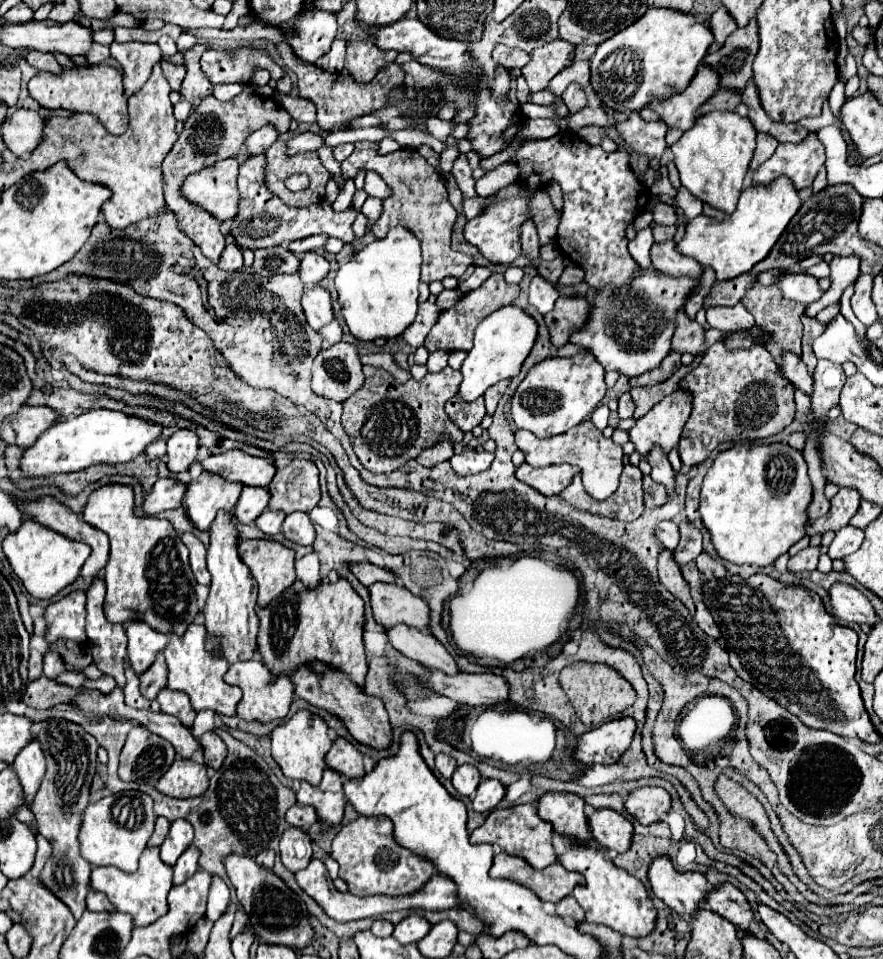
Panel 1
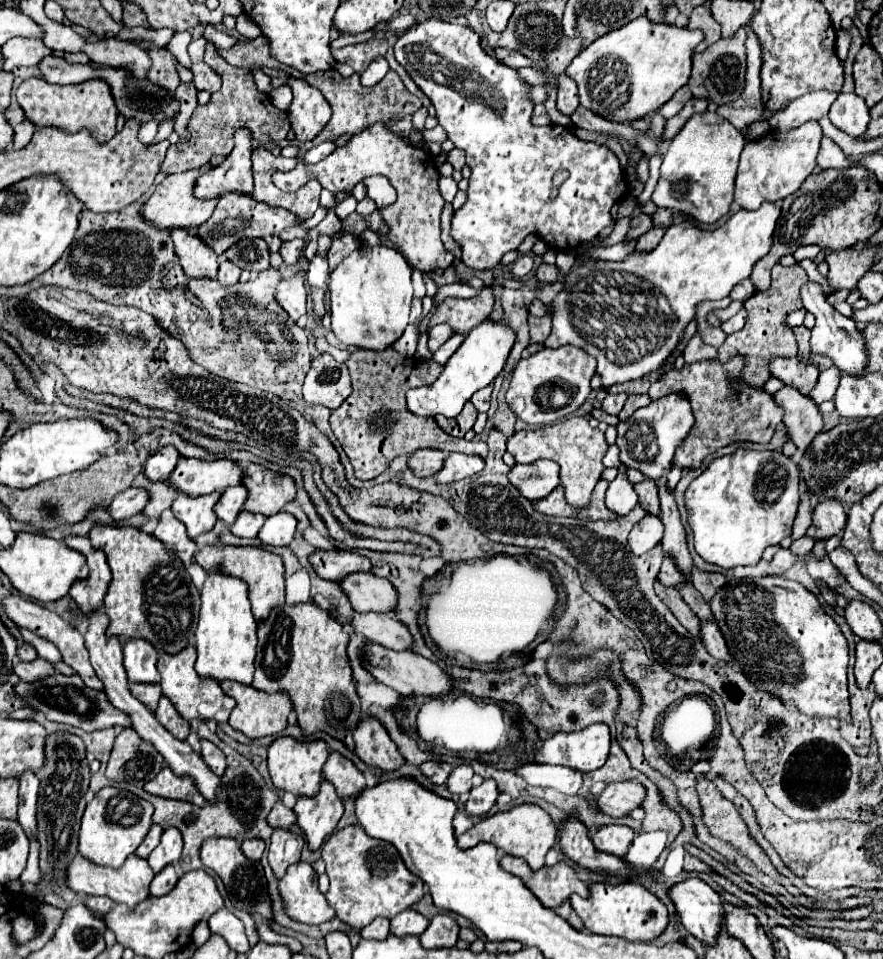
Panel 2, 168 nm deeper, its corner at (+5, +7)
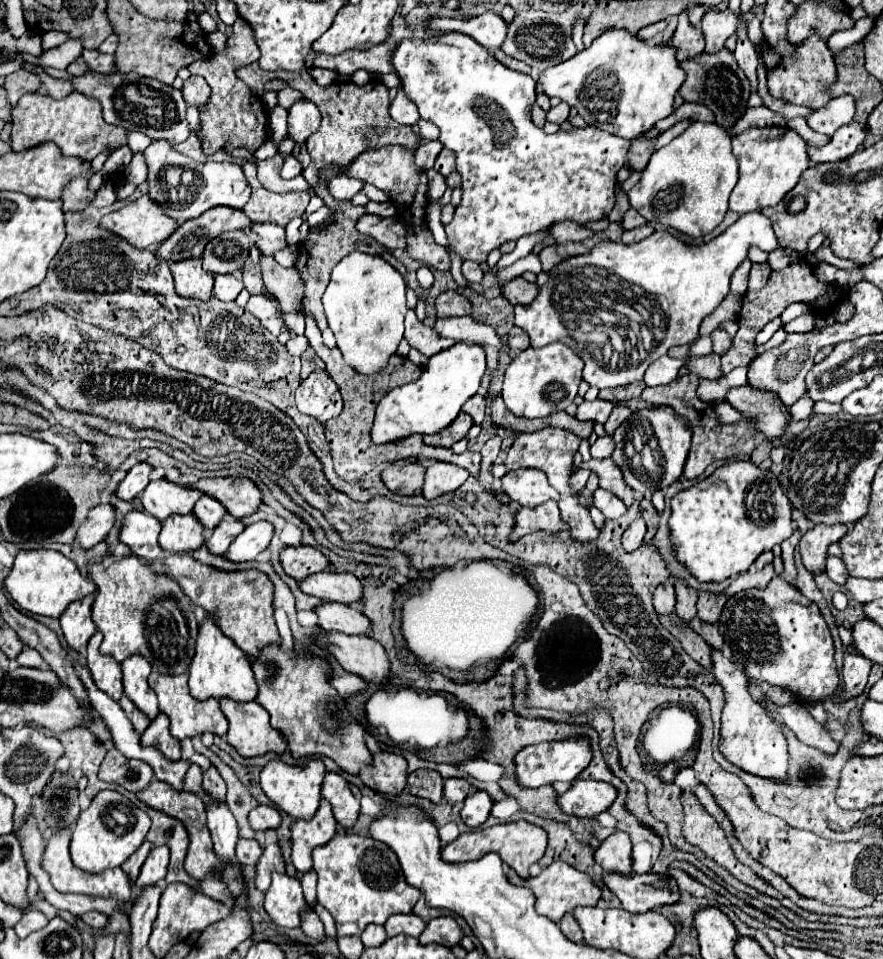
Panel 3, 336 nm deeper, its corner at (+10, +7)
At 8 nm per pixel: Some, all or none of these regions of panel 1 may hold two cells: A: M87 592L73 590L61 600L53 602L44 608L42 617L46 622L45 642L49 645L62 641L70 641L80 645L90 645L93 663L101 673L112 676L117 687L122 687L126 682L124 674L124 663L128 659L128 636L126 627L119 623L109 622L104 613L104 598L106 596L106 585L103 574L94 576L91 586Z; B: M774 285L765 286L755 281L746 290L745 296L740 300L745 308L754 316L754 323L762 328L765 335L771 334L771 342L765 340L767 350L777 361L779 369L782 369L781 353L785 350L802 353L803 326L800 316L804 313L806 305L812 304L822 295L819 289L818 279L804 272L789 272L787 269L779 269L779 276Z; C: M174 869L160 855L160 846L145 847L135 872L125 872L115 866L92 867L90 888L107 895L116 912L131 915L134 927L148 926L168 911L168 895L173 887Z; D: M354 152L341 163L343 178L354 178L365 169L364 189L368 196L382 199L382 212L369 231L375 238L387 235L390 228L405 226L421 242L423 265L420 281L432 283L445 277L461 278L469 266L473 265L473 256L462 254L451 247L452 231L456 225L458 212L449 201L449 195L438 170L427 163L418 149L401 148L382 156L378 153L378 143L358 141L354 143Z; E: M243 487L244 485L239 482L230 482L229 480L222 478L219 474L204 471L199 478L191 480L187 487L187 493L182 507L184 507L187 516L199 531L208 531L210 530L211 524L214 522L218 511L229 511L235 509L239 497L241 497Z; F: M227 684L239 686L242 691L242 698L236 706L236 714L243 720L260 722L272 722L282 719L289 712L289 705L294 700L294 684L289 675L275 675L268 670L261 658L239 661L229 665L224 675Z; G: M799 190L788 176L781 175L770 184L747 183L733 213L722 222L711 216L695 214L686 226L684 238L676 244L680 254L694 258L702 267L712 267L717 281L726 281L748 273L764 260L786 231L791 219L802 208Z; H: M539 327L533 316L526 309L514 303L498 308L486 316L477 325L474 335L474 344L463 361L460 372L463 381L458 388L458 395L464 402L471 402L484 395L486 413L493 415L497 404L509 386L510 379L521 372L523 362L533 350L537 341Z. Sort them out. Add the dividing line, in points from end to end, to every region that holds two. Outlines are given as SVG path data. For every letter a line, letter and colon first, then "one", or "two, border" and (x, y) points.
A: two, border (86, 593), (85, 633), (88, 644)
B: two, border (773, 285), (784, 297), (801, 301), (805, 305)
C: one
D: two, border (366, 171), (374, 170), (389, 189), (389, 193), (382, 199)
E: one
F: one
G: one
H: two, border (509, 379), (505, 378), (494, 383), (484, 395)

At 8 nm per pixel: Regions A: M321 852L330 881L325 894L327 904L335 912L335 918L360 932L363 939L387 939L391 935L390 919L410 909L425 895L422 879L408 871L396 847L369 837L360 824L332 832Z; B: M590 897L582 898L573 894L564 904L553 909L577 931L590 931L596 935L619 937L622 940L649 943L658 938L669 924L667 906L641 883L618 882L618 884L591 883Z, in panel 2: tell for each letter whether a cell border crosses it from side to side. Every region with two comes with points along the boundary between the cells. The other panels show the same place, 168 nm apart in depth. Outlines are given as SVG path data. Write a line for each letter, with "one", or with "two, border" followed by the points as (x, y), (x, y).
A: two, border (389, 920), (383, 916), (376, 916), (361, 932)
B: two, border (569, 900), (571, 907), (585, 929)

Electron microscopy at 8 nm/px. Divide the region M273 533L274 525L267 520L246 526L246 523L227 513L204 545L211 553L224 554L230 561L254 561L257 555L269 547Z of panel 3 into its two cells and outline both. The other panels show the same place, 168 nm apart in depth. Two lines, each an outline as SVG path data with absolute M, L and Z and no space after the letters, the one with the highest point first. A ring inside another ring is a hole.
M225 514L219 525L215 527L211 537L205 540L205 544L209 551L213 554L225 554L229 549L231 543L235 541L235 538L243 531L245 531L246 523L240 521L230 514Z
M256 521L246 526L245 531L235 538L224 556L230 561L254 561L257 555L269 547L273 533L275 533L275 528L271 522Z

